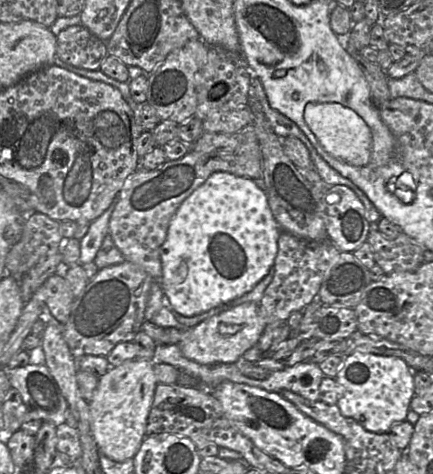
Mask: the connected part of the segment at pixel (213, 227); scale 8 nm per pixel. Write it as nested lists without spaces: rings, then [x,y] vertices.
[[[228,172],[212,173],[201,186],[181,203],[169,223],[166,239],[160,249],[162,277],[159,283],[173,310],[185,317],[192,317],[219,307],[250,292],[273,268],[278,251],[280,232],[281,229],[269,207],[267,194],[258,188],[252,179],[236,176]]]

